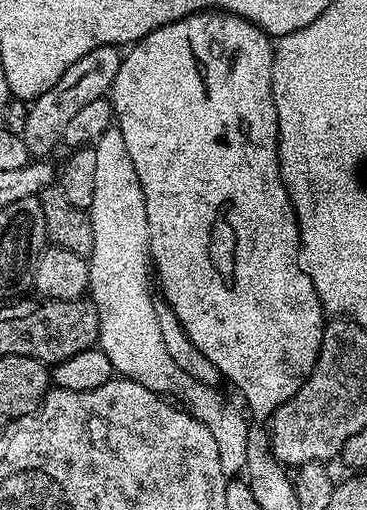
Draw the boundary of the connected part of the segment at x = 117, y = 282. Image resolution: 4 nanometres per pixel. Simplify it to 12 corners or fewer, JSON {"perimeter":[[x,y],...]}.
{"perimeter":[[116,132],[98,169],[90,300],[119,377],[210,428],[225,476],[250,422],[166,352],[146,253],[146,200]]}

